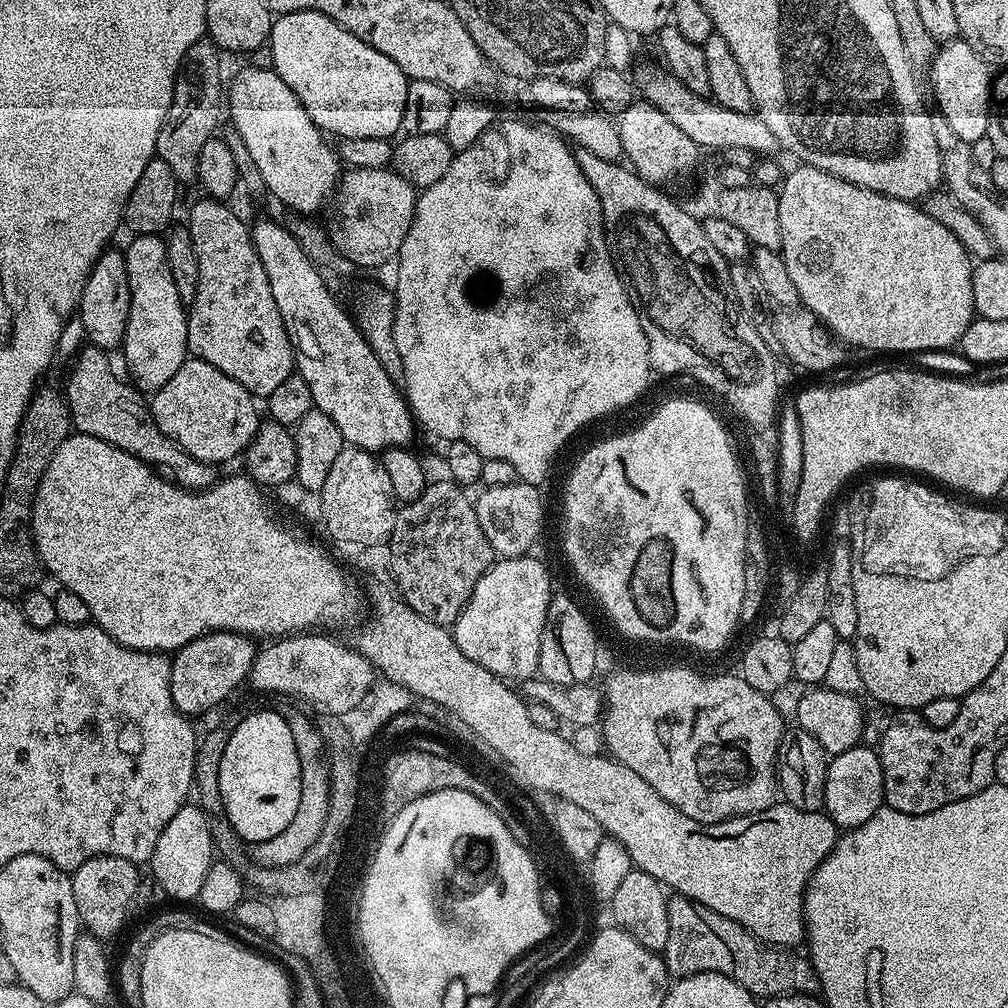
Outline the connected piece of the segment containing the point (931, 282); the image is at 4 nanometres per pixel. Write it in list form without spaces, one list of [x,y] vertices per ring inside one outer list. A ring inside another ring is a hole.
[[[800,164],[792,173],[783,177],[778,188],[778,218],[782,238],[779,251],[786,262],[786,270],[790,270],[790,278],[794,281],[794,290],[798,290],[800,304],[809,312],[813,312],[817,320],[845,345],[853,344],[856,348],[865,348],[868,352],[936,352],[939,348],[959,345],[966,326],[974,319],[974,294],[972,293],[973,261],[962,242],[942,223],[935,221],[923,207],[907,200],[895,200],[889,196],[878,194],[874,190],[866,190],[830,174],[826,170],[818,170],[809,164]]]

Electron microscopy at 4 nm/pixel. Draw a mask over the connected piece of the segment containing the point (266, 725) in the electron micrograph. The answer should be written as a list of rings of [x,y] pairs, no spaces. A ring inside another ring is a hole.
[[[284,712],[245,715],[226,742],[218,770],[222,802],[230,826],[249,845],[275,838],[293,821],[301,795],[298,750]]]

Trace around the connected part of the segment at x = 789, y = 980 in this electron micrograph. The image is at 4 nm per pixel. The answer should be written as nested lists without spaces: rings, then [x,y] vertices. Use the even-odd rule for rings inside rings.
[[[697,904],[696,909],[698,915],[704,919],[707,928],[714,930],[714,934],[718,934],[718,938],[722,938],[723,944],[730,950],[730,958],[734,958],[734,966],[730,973],[732,979],[738,981],[751,996],[769,998],[784,996],[788,993],[819,993],[818,974],[807,955],[801,954],[795,960],[791,956],[793,954],[791,951],[762,943],[738,922],[701,904]]]

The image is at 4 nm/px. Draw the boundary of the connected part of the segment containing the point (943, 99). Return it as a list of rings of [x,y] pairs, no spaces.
[[[962,38],[947,41],[937,51],[930,81],[936,91],[936,104],[939,115],[950,122],[950,130],[958,134],[967,144],[972,145],[978,138],[988,135],[988,113],[992,98],[993,73],[987,60],[983,60]]]

